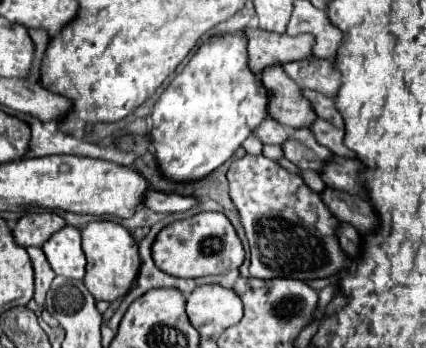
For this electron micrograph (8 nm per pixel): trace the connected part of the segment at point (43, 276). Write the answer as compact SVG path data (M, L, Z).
M28 247L26 249L30 259L32 259L32 265L34 265L34 273L36 273L36 293L34 293L34 301L42 307L44 305L44 299L46 299L46 291L50 289L50 283L52 279L56 277L52 267L48 265L48 259L44 255L44 251L40 247Z

